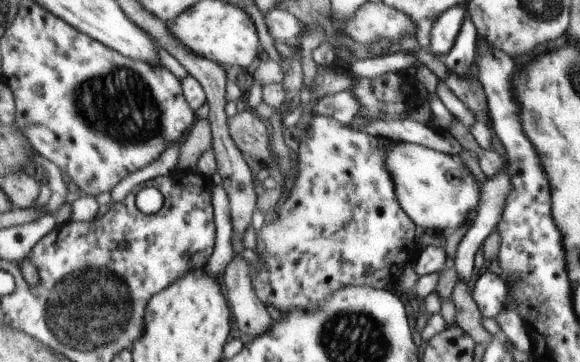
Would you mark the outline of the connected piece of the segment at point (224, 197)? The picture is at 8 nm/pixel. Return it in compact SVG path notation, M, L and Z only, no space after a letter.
M224 185L214 187L214 206L216 208L217 248L206 270L208 274L220 278L220 276L225 277L232 258L236 258L232 206L230 206L230 194L225 190Z

